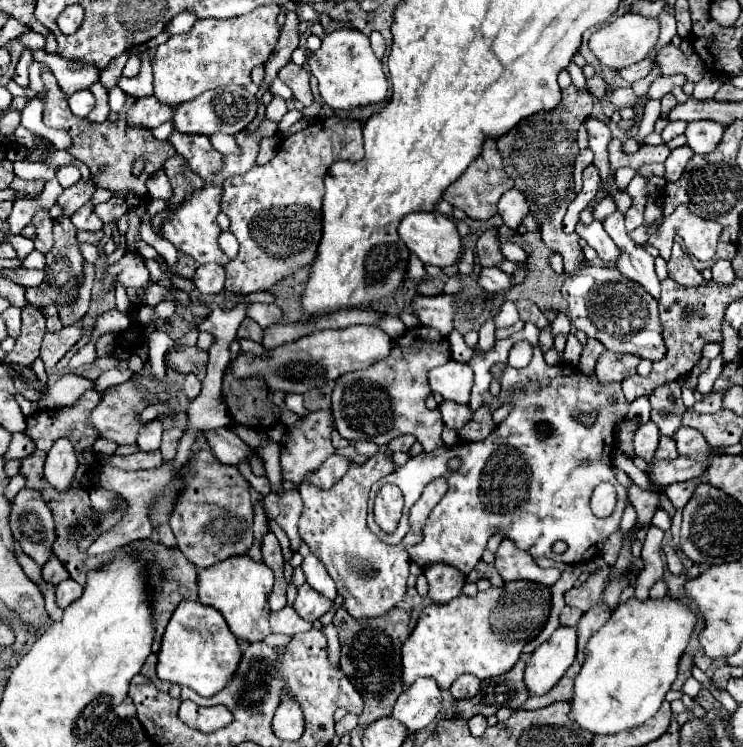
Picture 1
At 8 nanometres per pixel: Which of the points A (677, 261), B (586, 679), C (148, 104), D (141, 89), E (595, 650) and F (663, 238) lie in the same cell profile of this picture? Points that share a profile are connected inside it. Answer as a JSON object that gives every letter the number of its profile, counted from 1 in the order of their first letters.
{"A":1,"B":2,"C":3,"D":4,"E":2,"F":5}

